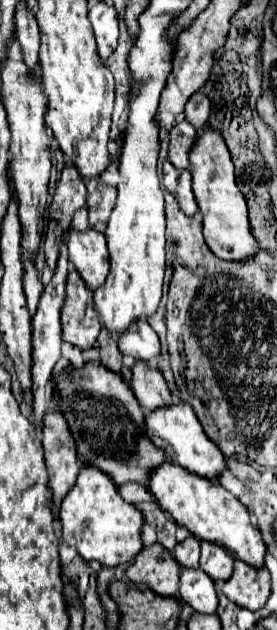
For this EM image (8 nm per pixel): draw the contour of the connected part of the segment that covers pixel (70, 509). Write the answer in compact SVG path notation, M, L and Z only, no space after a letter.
M85 465L61 503L59 511L61 519L61 539L75 547L85 561L99 561L105 567L117 567L121 563L129 563L141 549L141 527L145 523L143 513L135 507L125 503L115 489L115 483L109 475L101 473L97 467Z

